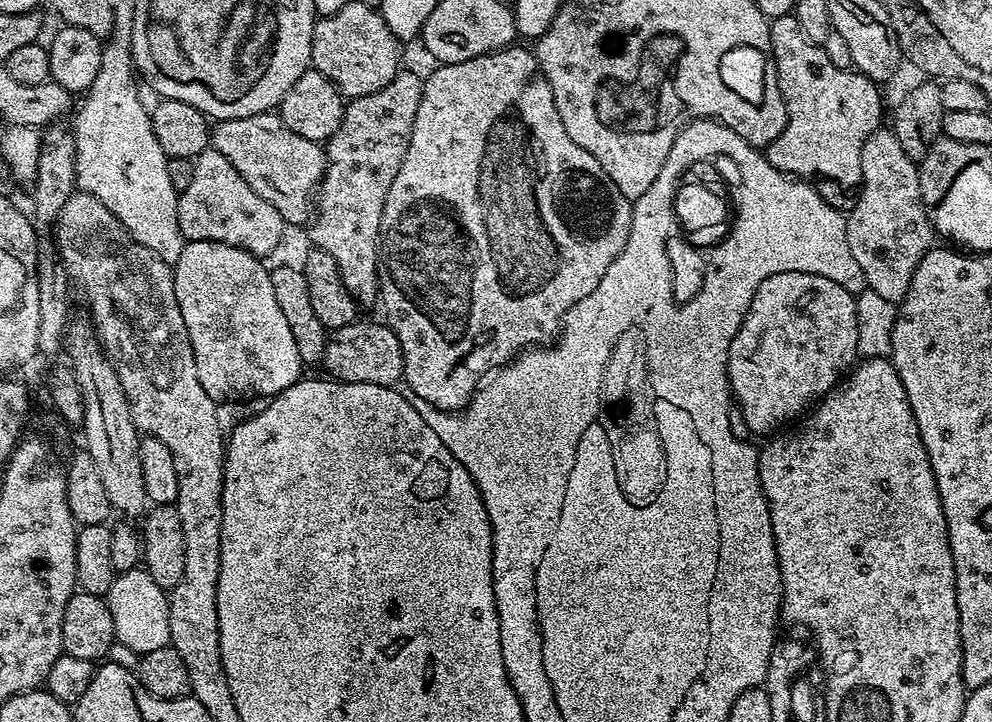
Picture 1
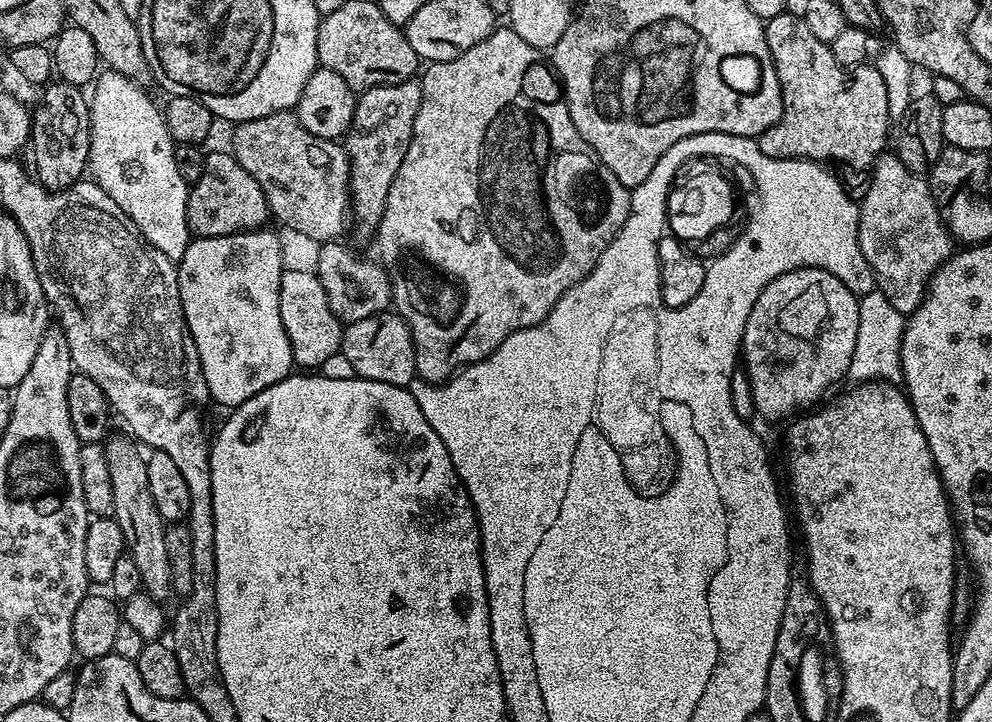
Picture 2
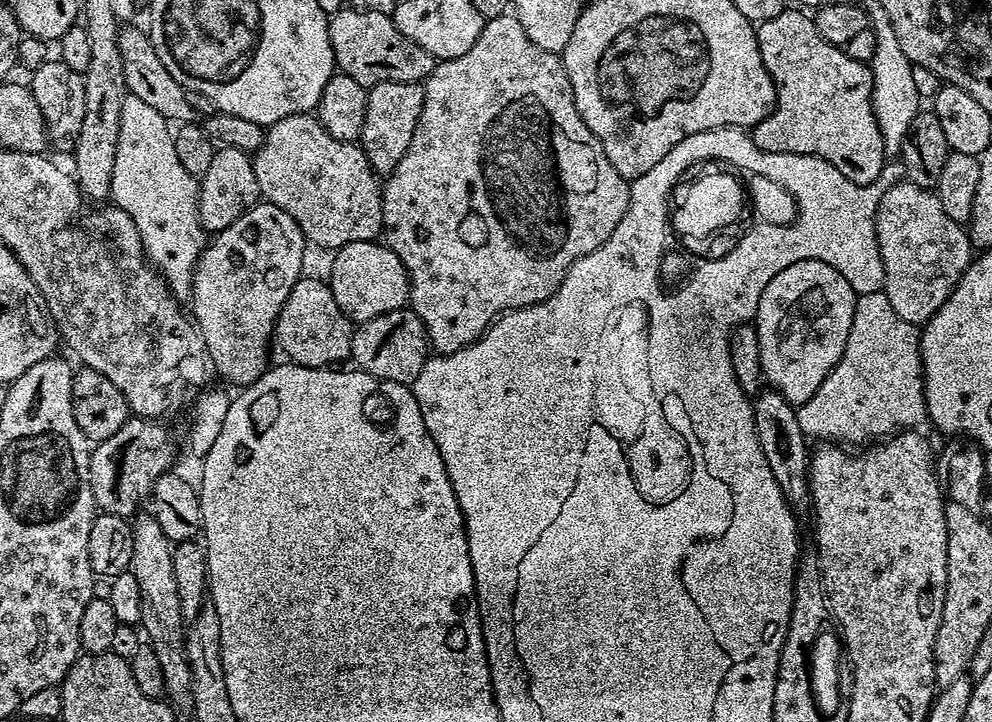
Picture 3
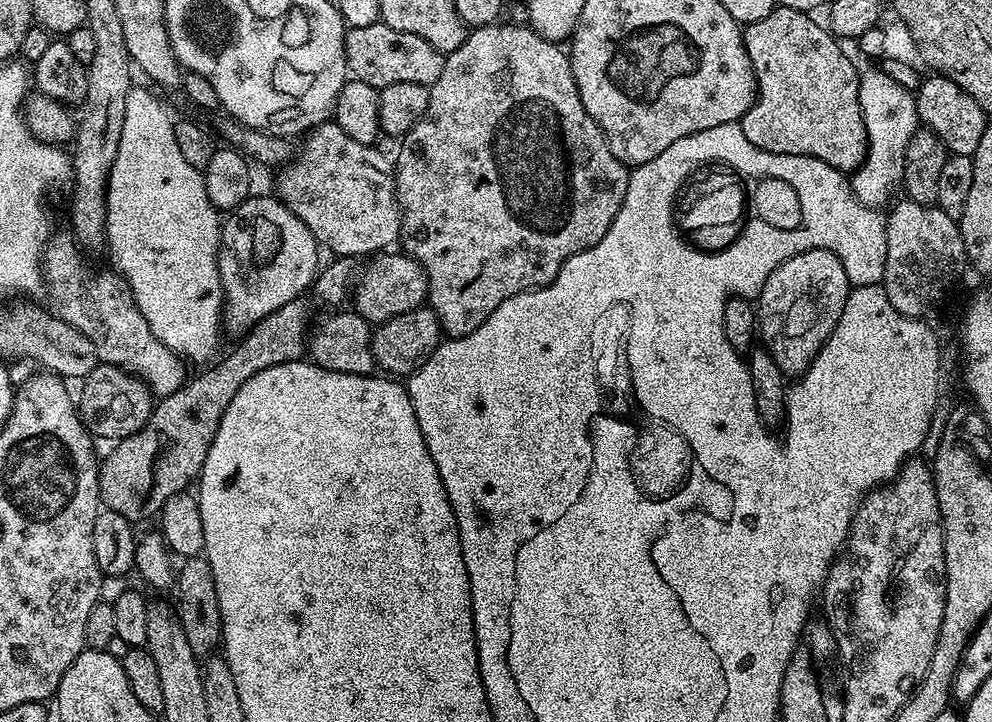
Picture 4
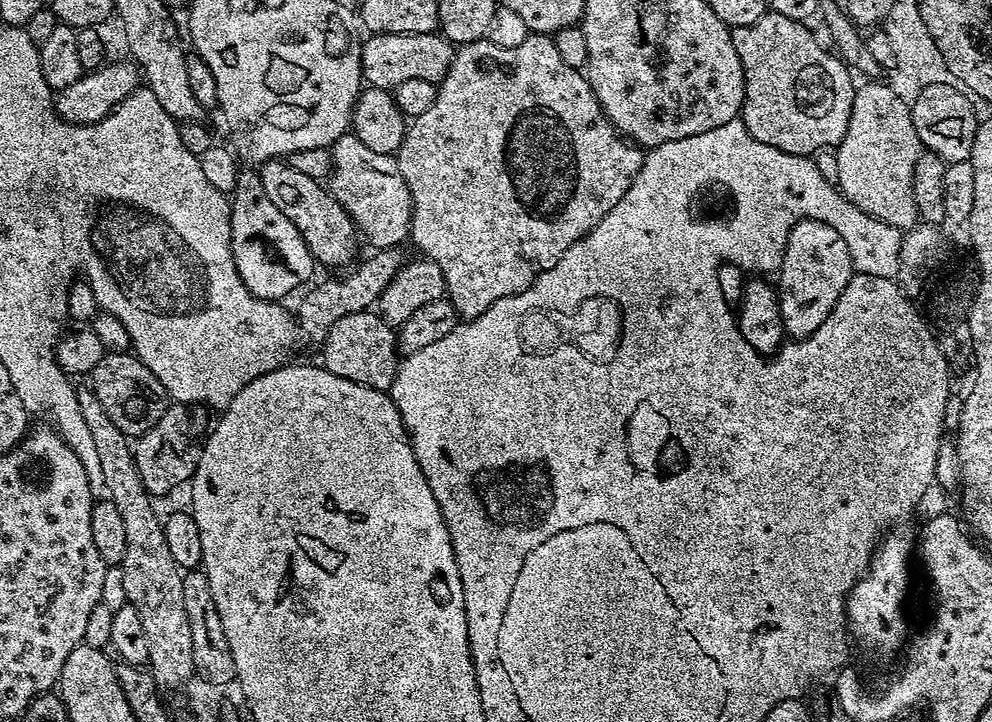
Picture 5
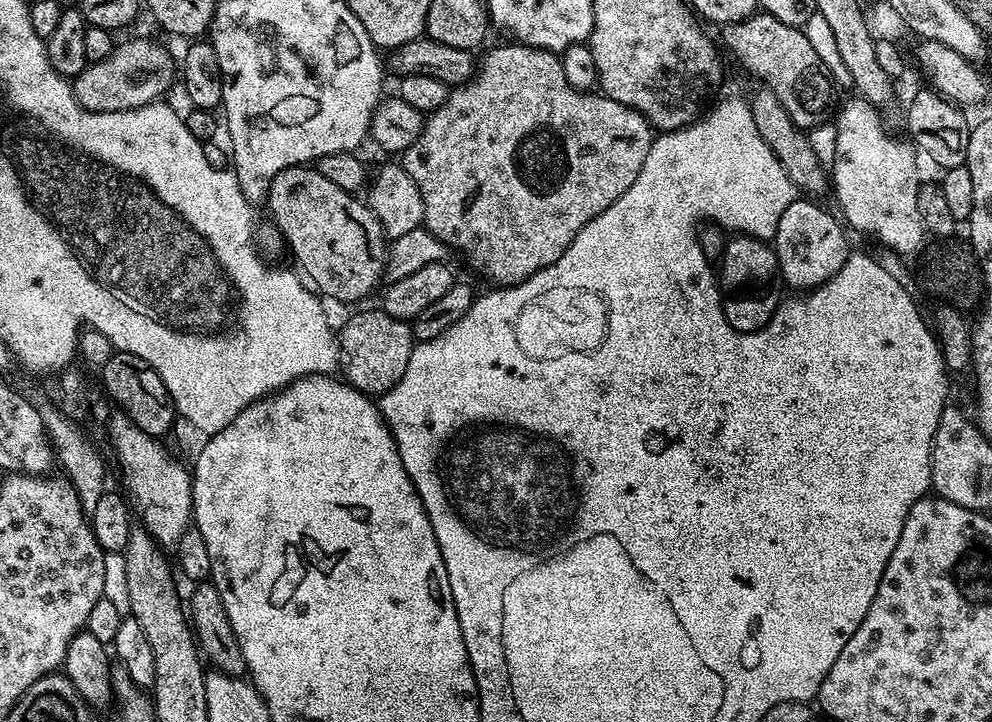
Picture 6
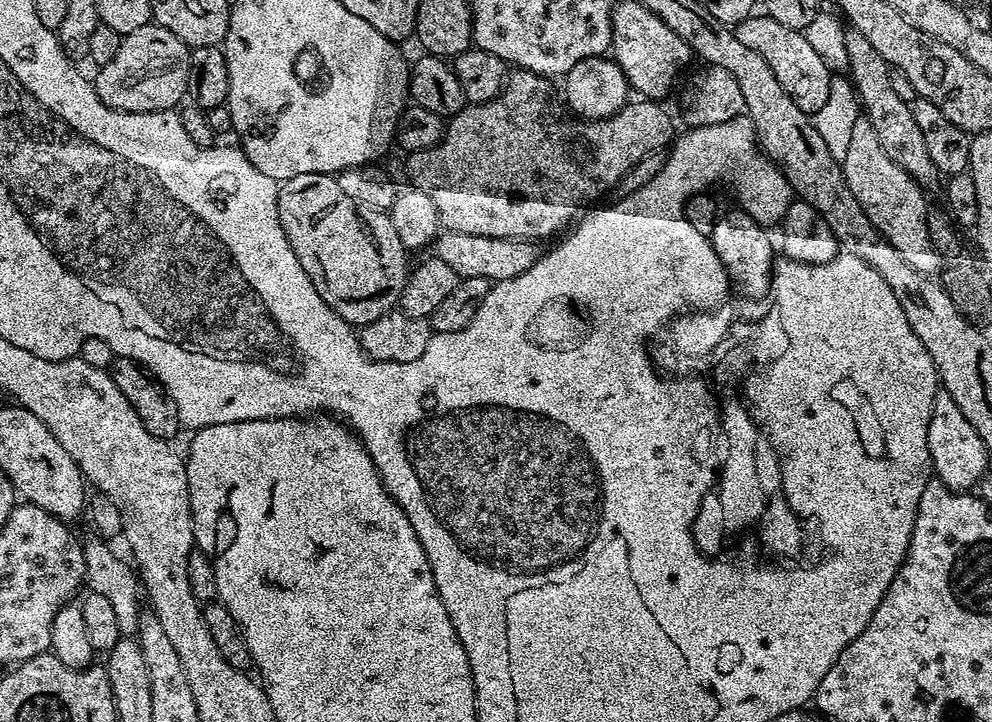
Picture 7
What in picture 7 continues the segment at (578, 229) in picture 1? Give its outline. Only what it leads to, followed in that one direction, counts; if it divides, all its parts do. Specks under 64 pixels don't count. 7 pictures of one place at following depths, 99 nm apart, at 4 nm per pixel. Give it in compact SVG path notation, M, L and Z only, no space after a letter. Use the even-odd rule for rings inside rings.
M523 70L509 71L504 82L504 89L493 100L482 102L481 104L468 104L457 116L451 117L447 121L444 136L433 148L424 148L421 152L411 153L407 157L408 176L412 179L409 180L411 187L422 190L422 194L430 194L430 202L434 202L434 206L438 206L441 225L451 225L448 223L452 219L473 220L476 224L471 225L470 231L474 234L482 236L510 236L522 240L540 242L543 236L552 236L555 232L560 231L560 233L563 233L573 223L572 215L587 200L592 200L595 196L600 196L603 192L610 191L611 188L613 191L619 185L620 179L635 164L642 162L642 158L646 158L646 154L661 151L673 139L672 116L663 108L665 106L663 103L647 98L636 98L625 104L623 108L619 108L618 111L612 113L611 116L601 116L599 120L586 120L583 118L571 118L572 120L567 120L566 117L559 116L552 109L552 88L548 84L551 83L547 76L539 76L533 72L525 72ZM484 216L488 216L488 224L480 224L483 222Z

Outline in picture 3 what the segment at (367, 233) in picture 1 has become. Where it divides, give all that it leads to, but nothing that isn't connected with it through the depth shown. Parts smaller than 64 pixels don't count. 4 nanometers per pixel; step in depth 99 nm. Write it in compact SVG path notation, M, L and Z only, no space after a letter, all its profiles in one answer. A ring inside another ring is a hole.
M382 82L368 89L366 122L362 122L362 134L358 143L368 155L372 169L381 177L387 178L394 166L398 166L402 154L406 154L406 146L410 146L410 138L414 138L423 105L424 86L420 82Z

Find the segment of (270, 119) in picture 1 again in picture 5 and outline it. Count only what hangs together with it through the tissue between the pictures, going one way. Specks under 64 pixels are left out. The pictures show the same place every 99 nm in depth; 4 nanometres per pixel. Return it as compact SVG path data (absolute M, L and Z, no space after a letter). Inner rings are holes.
M345 134L331 146L333 168L330 175L330 191L335 200L350 214L359 235L373 245L373 249L394 248L409 239L412 230L412 199L402 178L402 170L396 165L395 155L387 156L362 146L355 134Z

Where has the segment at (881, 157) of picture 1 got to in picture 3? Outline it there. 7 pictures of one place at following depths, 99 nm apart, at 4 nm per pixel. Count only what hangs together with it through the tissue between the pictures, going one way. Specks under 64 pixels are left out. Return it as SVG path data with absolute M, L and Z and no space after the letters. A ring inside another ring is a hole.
M897 182L886 190L876 219L875 230L882 238L885 266L882 290L888 295L890 306L898 310L898 318L913 326L923 325L932 315L934 304L920 299L951 292L960 273L974 259L965 225L954 222L954 218L942 210L935 191L911 182Z

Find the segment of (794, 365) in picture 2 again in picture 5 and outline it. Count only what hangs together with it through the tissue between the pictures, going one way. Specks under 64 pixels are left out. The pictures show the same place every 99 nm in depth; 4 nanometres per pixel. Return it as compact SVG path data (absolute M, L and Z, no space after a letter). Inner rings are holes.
M800 220L790 230L784 257L778 269L780 284L780 320L789 337L803 338L814 334L834 310L842 290L854 274L850 251L839 234L839 227L826 226L817 220Z

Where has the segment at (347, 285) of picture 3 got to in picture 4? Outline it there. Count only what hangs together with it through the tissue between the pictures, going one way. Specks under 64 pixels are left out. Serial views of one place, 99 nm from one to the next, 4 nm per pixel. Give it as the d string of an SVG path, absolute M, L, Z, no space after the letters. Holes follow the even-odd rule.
M392 250L387 254L373 255L365 263L369 264L362 268L354 284L355 311L373 325L383 324L398 314L419 308L428 299L428 275L424 267L412 256L397 252Z

